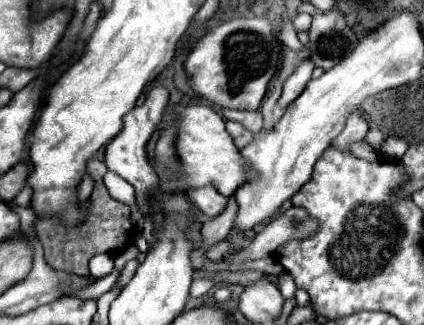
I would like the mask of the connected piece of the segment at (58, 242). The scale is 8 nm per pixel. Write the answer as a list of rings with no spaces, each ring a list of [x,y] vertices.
[[[92,159],[88,163],[88,175],[94,179],[94,191],[92,191],[92,197],[90,197],[90,201],[92,201],[90,215],[88,215],[88,219],[82,227],[76,227],[76,229],[58,227],[54,219],[38,219],[36,221],[36,233],[38,233],[38,239],[42,241],[46,263],[52,269],[86,277],[86,275],[90,275],[88,261],[94,255],[98,255],[98,253],[120,253],[132,243],[134,225],[132,225],[132,219],[130,219],[130,207],[110,197],[106,185],[104,185],[104,173],[106,173],[106,165],[102,161]]]

